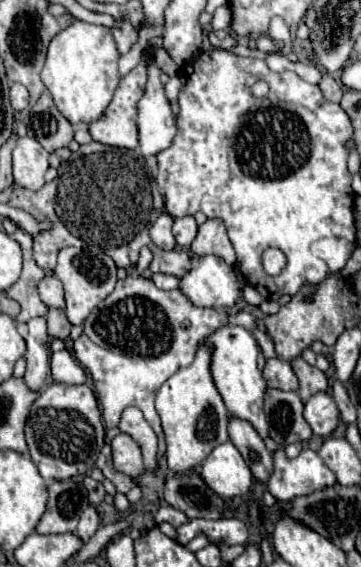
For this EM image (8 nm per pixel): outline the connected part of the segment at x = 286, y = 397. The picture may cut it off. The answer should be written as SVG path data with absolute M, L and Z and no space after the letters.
M267 389L263 409L269 423L269 437L281 447L307 443L313 437L313 431L303 417L303 401L299 393Z

